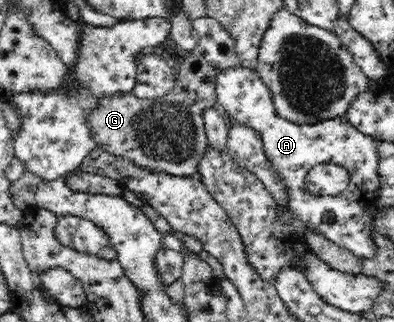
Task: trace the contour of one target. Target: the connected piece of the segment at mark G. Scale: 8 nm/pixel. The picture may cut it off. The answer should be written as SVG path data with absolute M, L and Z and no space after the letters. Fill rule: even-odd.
M203 16L192 19L195 30L199 33L198 46L181 62L179 74L176 74L174 87L167 94L155 98L139 98L135 93L117 91L112 95L101 95L96 100L95 108L85 116L86 126L90 130L90 138L94 142L94 151L104 152L112 158L128 160L138 168L151 174L169 175L169 177L190 178L199 176L199 162L208 150L207 131L204 115L218 104L216 97L216 79L227 68L241 66L237 57L235 42L228 30L214 18Z

